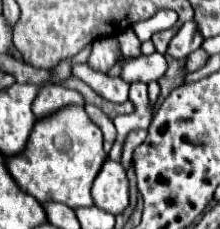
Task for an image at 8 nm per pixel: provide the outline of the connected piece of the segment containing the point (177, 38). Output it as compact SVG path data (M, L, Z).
M188 21L186 25L180 27L180 33L174 35L174 39L168 45L168 55L174 59L184 59L188 57L192 51L196 51L202 45L202 35L196 29L194 21Z

